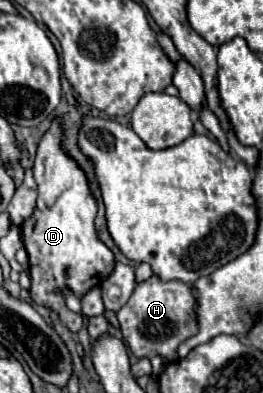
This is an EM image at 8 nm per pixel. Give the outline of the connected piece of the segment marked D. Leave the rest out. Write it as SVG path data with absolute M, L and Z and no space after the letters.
M54 118L38 144L34 178L38 184L38 204L34 214L20 226L24 248L30 258L30 296L34 302L56 310L72 332L82 328L80 314L66 308L62 290L70 288L78 298L94 284L104 282L114 270L114 252L98 238L94 218L98 212L96 198L92 196L90 182L78 162L62 148L62 118Z

